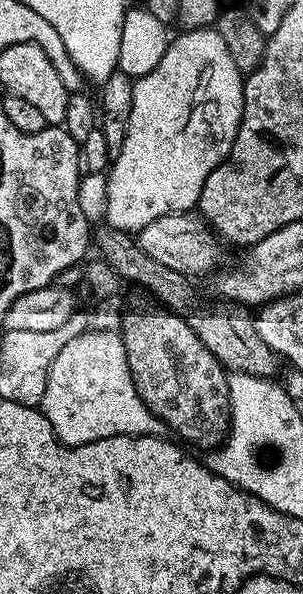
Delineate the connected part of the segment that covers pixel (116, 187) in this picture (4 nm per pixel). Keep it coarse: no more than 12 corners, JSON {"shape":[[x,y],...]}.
{"shape":[[216,28],[134,80],[104,222],[190,212],[234,145],[244,76]]}

